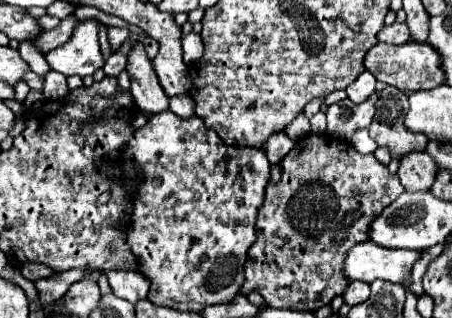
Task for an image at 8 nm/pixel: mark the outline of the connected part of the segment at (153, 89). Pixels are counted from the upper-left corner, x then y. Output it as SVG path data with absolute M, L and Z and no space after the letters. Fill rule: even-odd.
M134 43L128 51L126 71L132 81L132 99L142 111L160 113L168 109L168 95L164 95L142 43Z

